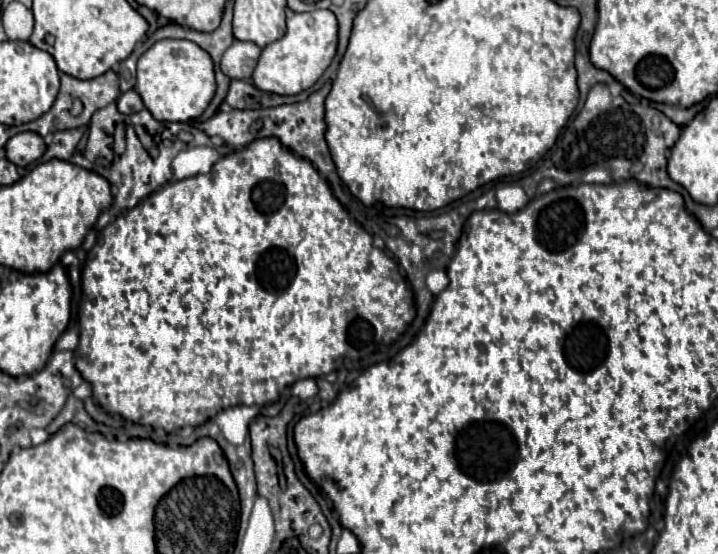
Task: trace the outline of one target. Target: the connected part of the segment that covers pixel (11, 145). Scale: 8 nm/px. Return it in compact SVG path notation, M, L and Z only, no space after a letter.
M21 132L15 134L7 144L5 144L5 156L9 162L13 162L19 168L25 168L39 160L45 152L45 142L39 134L35 132Z

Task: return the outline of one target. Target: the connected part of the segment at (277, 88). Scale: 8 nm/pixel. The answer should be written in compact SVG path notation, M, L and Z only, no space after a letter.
M331 10L315 12L289 12L287 32L283 38L267 44L261 50L261 58L253 70L253 84L263 92L273 92L281 96L293 96L311 88L321 74L331 64L337 50L337 20Z

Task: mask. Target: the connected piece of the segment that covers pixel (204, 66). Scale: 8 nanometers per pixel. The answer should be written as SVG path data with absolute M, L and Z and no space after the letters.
M159 40L137 62L137 94L153 118L163 122L187 122L203 114L215 94L211 56L189 40Z

